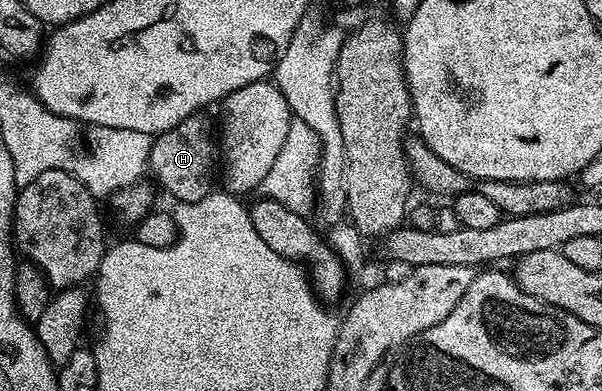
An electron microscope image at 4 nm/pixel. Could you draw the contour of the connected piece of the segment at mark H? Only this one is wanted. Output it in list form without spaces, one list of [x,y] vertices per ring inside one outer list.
[[[199,111],[188,115],[176,127],[157,134],[153,138],[149,161],[149,172],[153,175],[168,192],[174,196],[175,202],[199,201],[209,195],[216,185],[216,121],[209,117],[209,112]]]

